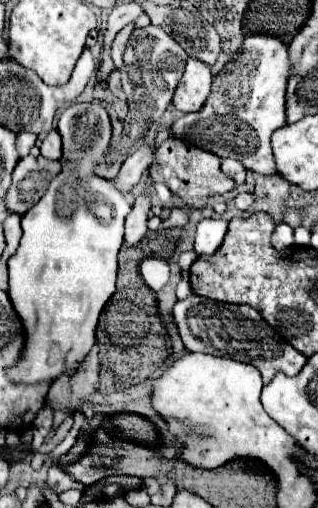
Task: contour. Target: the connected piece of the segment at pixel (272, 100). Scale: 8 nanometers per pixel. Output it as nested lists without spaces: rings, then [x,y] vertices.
[[[246,36],[240,52],[212,80],[212,92],[198,112],[184,114],[170,126],[170,134],[220,158],[234,158],[246,170],[276,176],[270,138],[286,124],[284,84],[290,74],[288,50],[272,36]]]

